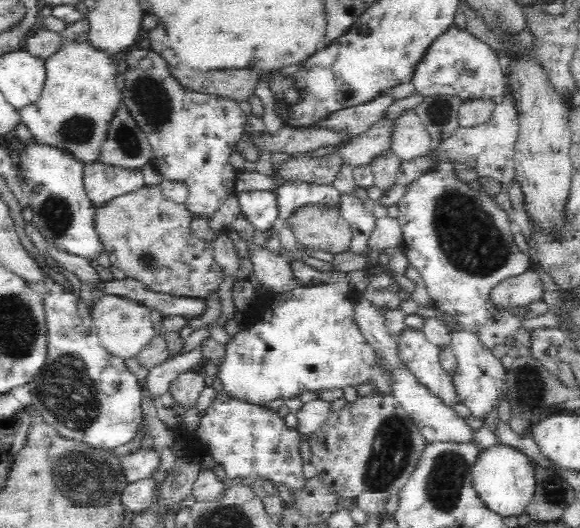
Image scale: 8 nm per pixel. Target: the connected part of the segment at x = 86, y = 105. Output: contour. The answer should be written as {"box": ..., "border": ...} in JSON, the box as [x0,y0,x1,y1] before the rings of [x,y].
{"box":[20,40,122,166],"border":[[[65,40],[57,54],[46,60],[46,79],[39,98],[20,109],[23,122],[32,134],[32,143],[39,147],[51,147],[85,166],[99,161],[103,143],[107,140],[112,120],[122,103],[122,90],[115,85],[117,66],[111,57],[91,48],[86,41]]]}

